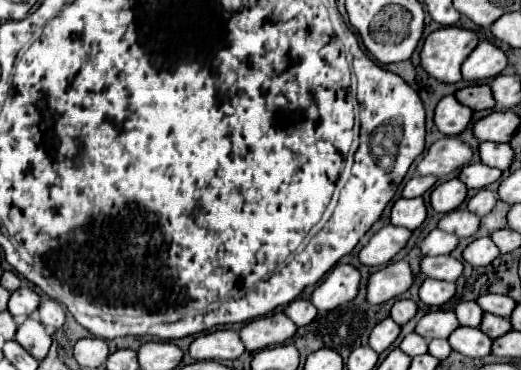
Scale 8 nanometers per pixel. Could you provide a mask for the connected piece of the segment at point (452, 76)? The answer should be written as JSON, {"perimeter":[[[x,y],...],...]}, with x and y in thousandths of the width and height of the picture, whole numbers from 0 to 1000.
{"perimeter":[[[860,70],[829,86],[810,130],[806,162],[814,189],[845,222],[887,216],[883,178],[917,124],[917,92],[894,76]]]}

